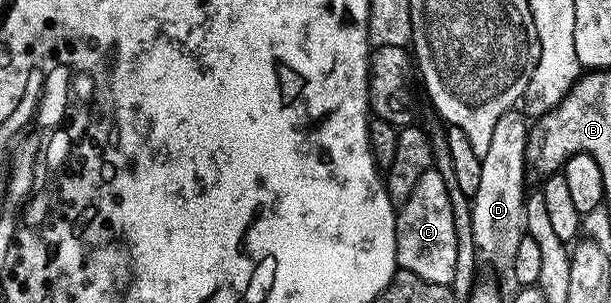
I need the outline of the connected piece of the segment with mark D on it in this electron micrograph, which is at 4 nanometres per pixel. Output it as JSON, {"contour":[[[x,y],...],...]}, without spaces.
{"contour":[[[520,110],[503,113],[499,121],[495,121],[487,153],[481,156],[479,189],[471,196],[467,224],[469,223],[470,229],[473,230],[473,243],[477,246],[482,261],[490,263],[493,267],[508,268],[512,264],[515,249],[519,249],[519,241],[523,234],[529,128],[530,124]]]}

